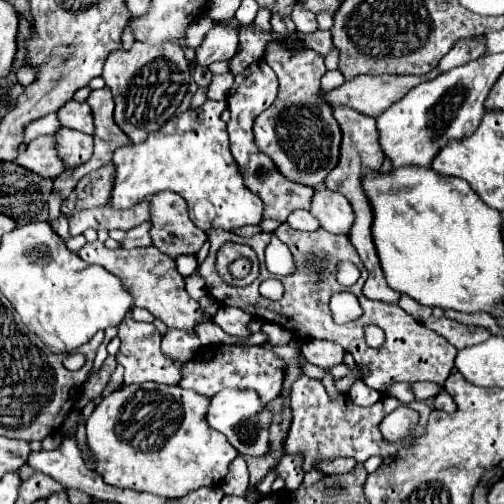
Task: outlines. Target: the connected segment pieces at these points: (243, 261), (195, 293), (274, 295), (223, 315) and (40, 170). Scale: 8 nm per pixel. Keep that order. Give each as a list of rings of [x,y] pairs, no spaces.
[[[240,258],[229,266],[229,271],[234,278],[242,279],[246,277],[251,270],[251,263],[246,258]]]
[[[192,275],[192,277],[186,277],[186,291],[194,297],[194,299],[200,299],[206,295],[206,287],[204,287],[204,281],[200,275]]]
[[[267,279],[260,284],[259,292],[263,297],[279,300],[284,294],[284,286],[277,279]]]
[[[222,305],[213,319],[218,325],[222,325],[222,329],[230,335],[236,335],[236,337],[248,337],[250,335],[246,325],[248,325],[252,316],[236,307],[224,307]]]
[[[40,135],[28,143],[25,154],[17,157],[16,162],[42,177],[58,177],[64,171],[64,161],[56,155],[54,135]]]

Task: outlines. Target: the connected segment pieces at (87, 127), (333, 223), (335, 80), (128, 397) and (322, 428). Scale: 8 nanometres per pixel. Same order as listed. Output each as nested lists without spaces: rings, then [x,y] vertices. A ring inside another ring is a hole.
[[[66,103],[64,107],[60,107],[60,111],[56,113],[62,127],[70,127],[70,129],[78,129],[84,131],[88,135],[92,135],[94,125],[92,125],[92,111],[88,107],[88,103]]]
[[[320,187],[314,191],[310,213],[320,221],[326,231],[332,233],[350,233],[354,223],[354,211],[344,195],[338,191],[328,191],[328,187]]]
[[[338,70],[327,71],[321,78],[322,91],[332,91],[344,83],[345,78]]]
[[[152,381],[124,385],[118,391],[110,393],[86,421],[86,447],[96,461],[94,471],[108,485],[164,497],[182,497],[198,487],[218,485],[228,473],[230,461],[238,453],[228,443],[228,439],[224,439],[224,435],[208,427],[204,419],[208,401],[210,397],[204,397],[196,391],[186,391],[178,385],[160,385]]]
[[[300,375],[290,389],[290,411],[292,411],[292,423],[288,429],[288,435],[284,439],[284,455],[300,455],[302,457],[302,471],[314,469],[320,461],[332,461],[338,457],[352,457],[358,463],[364,463],[372,455],[380,455],[382,459],[398,459],[398,451],[404,447],[409,447],[413,440],[406,440],[402,443],[386,443],[378,431],[378,423],[394,411],[394,407],[400,407],[402,401],[398,401],[392,395],[382,395],[372,407],[358,407],[350,401],[348,395],[338,393],[334,399],[328,395],[320,379],[312,379],[308,375]]]

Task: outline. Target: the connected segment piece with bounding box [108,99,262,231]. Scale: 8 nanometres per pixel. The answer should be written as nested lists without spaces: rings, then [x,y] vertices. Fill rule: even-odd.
[[[208,99],[204,105],[200,105],[196,109],[188,109],[180,115],[174,115],[170,121],[166,121],[160,127],[160,131],[154,131],[152,135],[148,135],[148,139],[144,143],[118,147],[112,155],[114,185],[112,185],[112,195],[110,195],[108,205],[112,209],[130,209],[136,203],[140,203],[160,191],[174,191],[186,199],[186,203],[190,205],[190,219],[202,231],[208,231],[212,227],[232,231],[242,225],[258,225],[262,221],[262,199],[258,195],[254,195],[248,187],[244,187],[242,175],[228,149],[226,123],[220,119],[220,113],[224,109],[226,109],[224,101]]]

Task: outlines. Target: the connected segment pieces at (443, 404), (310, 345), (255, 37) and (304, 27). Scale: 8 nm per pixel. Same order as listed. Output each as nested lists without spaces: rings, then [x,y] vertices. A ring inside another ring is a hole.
[[[442,389],[434,399],[434,407],[440,411],[446,411],[446,413],[452,413],[452,411],[456,411],[456,401],[452,399],[452,395],[448,395],[446,389]]]
[[[308,339],[302,343],[300,351],[312,365],[318,365],[322,369],[330,369],[342,363],[342,357],[344,357],[344,349],[340,345],[324,339]]]
[[[252,25],[240,29],[240,53],[230,59],[230,71],[242,73],[250,63],[264,57],[266,43],[270,41],[270,33],[258,33]]]
[[[296,1],[292,5],[292,15],[290,17],[292,17],[292,21],[294,21],[294,25],[300,33],[316,31],[316,15],[312,11],[308,11],[300,1]]]

